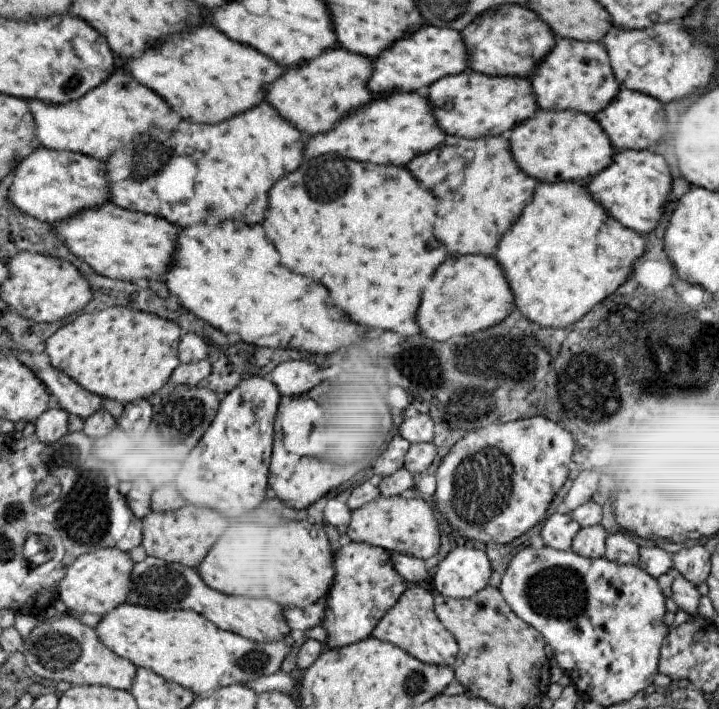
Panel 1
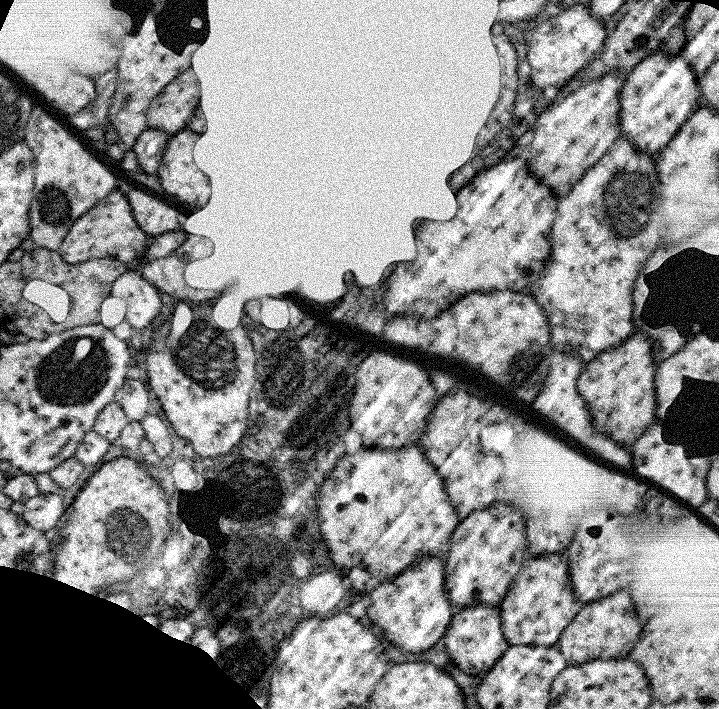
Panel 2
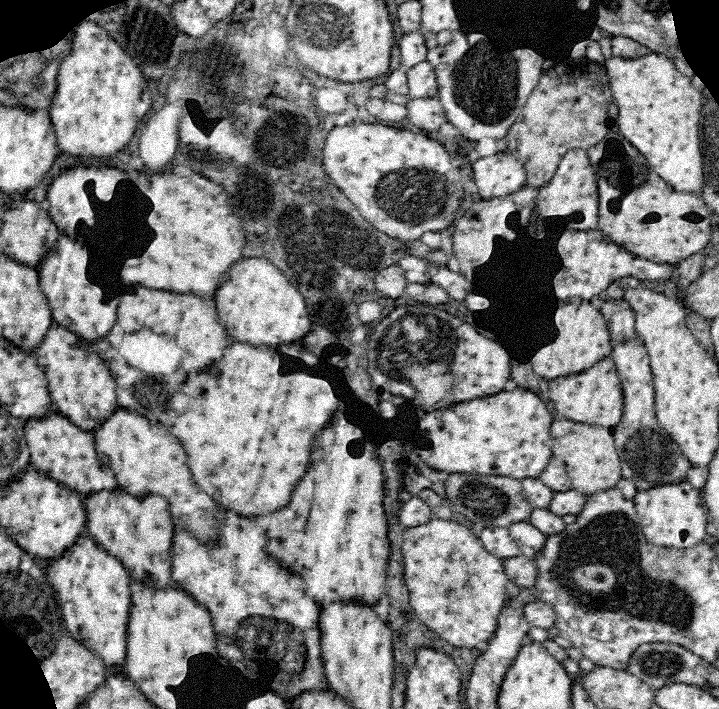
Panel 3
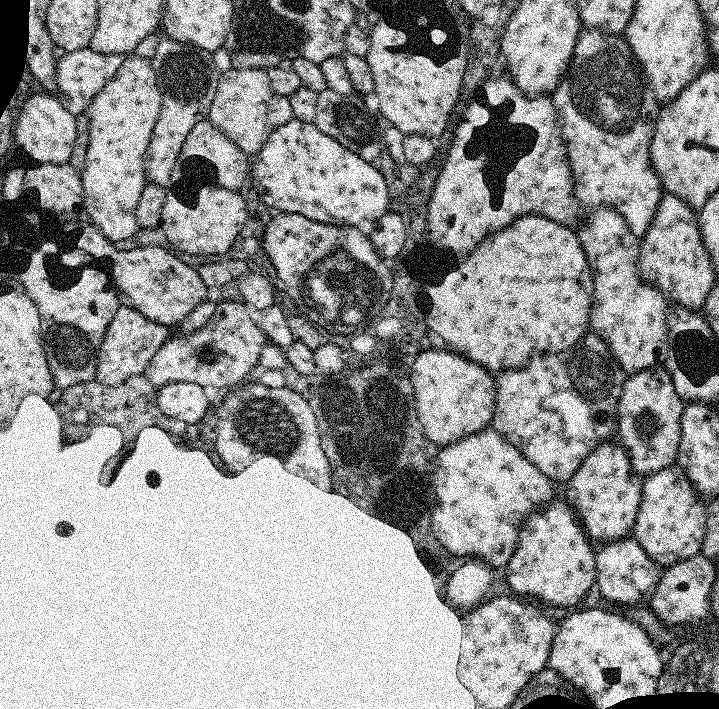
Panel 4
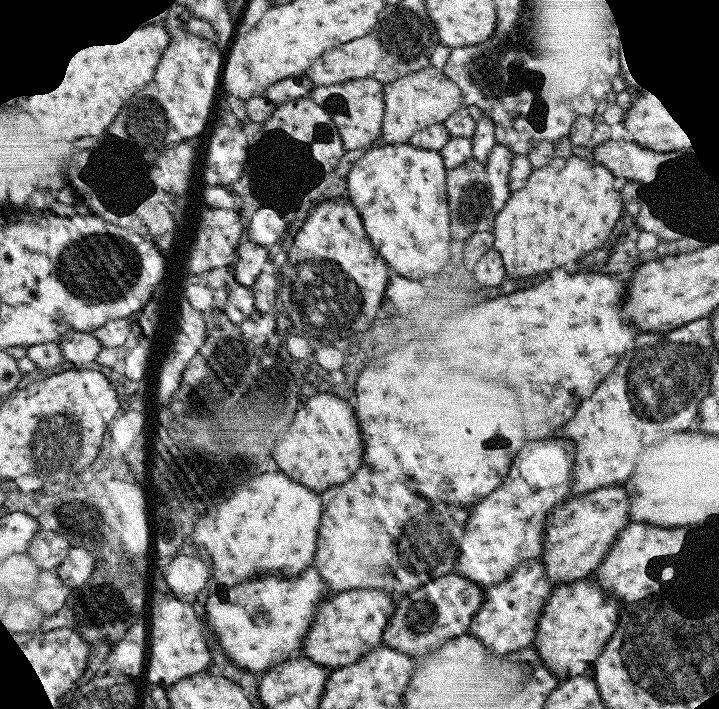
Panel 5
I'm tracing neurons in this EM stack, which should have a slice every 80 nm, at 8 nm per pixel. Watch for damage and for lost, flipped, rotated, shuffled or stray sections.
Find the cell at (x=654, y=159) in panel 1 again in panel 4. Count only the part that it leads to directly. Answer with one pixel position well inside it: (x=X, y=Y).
(x=553, y=560)

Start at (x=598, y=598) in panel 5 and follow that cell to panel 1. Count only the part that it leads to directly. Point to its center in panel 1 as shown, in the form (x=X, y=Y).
(x=370, y=13)

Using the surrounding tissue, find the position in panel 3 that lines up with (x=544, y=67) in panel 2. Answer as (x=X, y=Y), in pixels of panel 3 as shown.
(x=426, y=657)

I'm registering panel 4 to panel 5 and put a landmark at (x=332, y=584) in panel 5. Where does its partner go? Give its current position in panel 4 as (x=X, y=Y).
(x=570, y=467)

